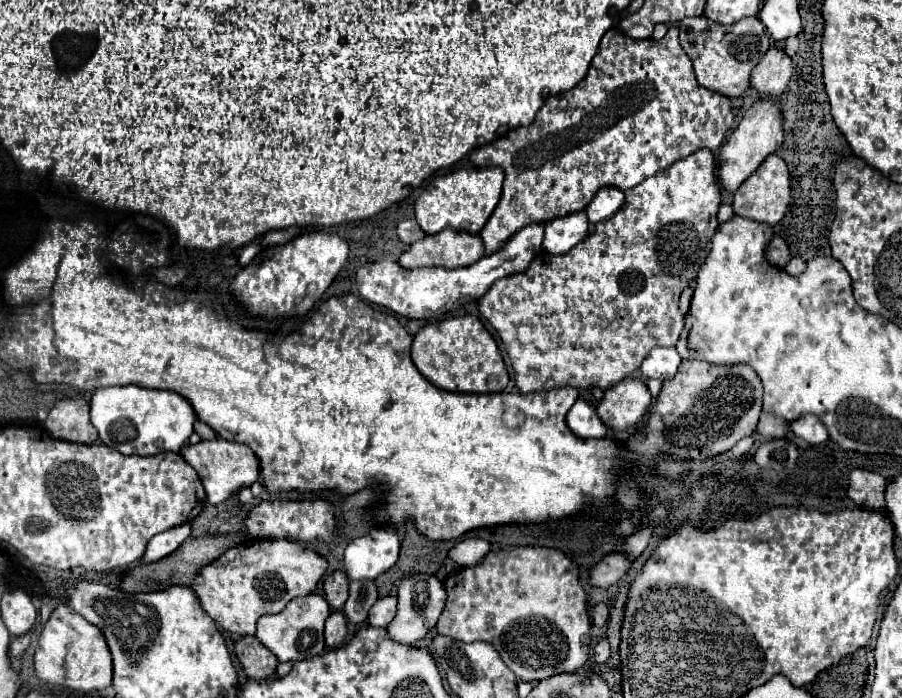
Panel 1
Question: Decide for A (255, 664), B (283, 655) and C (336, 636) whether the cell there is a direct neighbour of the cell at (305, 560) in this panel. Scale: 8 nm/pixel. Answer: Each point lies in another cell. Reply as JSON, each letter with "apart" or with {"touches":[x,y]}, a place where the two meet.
{"A":{"touches":[246,635]},"B":{"touches":[280,611]},"C":"apart"}

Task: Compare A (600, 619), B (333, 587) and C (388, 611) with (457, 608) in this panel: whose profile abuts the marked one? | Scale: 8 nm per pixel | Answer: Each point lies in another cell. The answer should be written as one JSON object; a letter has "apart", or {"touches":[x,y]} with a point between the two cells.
{"A":{"touches":[590,616]},"B":"apart","C":"apart"}

